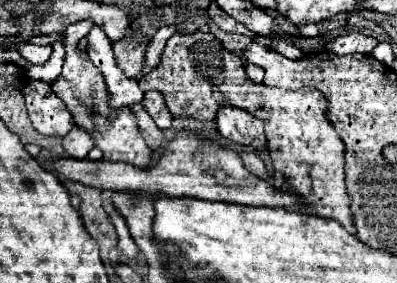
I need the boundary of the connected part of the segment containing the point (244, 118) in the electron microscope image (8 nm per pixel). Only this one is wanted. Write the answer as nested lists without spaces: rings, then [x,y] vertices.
[[[222,106],[218,110],[218,132],[224,142],[252,146],[258,152],[266,150],[266,136],[262,130],[262,122],[240,108]]]

